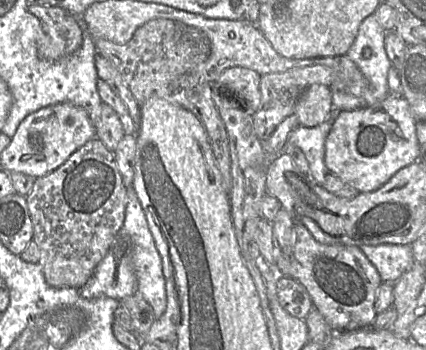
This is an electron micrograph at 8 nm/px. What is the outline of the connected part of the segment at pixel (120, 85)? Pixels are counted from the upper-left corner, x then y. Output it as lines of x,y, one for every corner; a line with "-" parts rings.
96,53
95,56
95,66
98,77
107,82
115,94
125,103
137,132
141,123
140,107
125,84
122,75
107,58
99,53

